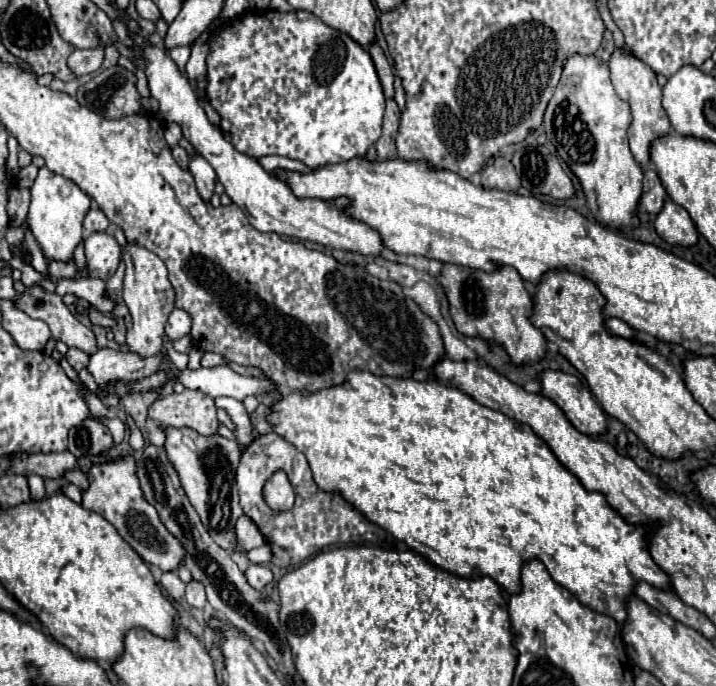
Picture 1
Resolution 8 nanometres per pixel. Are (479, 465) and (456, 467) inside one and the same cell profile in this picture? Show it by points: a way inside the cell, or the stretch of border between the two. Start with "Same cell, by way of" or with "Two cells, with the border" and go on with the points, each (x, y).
Same cell, by way of (477, 464)

